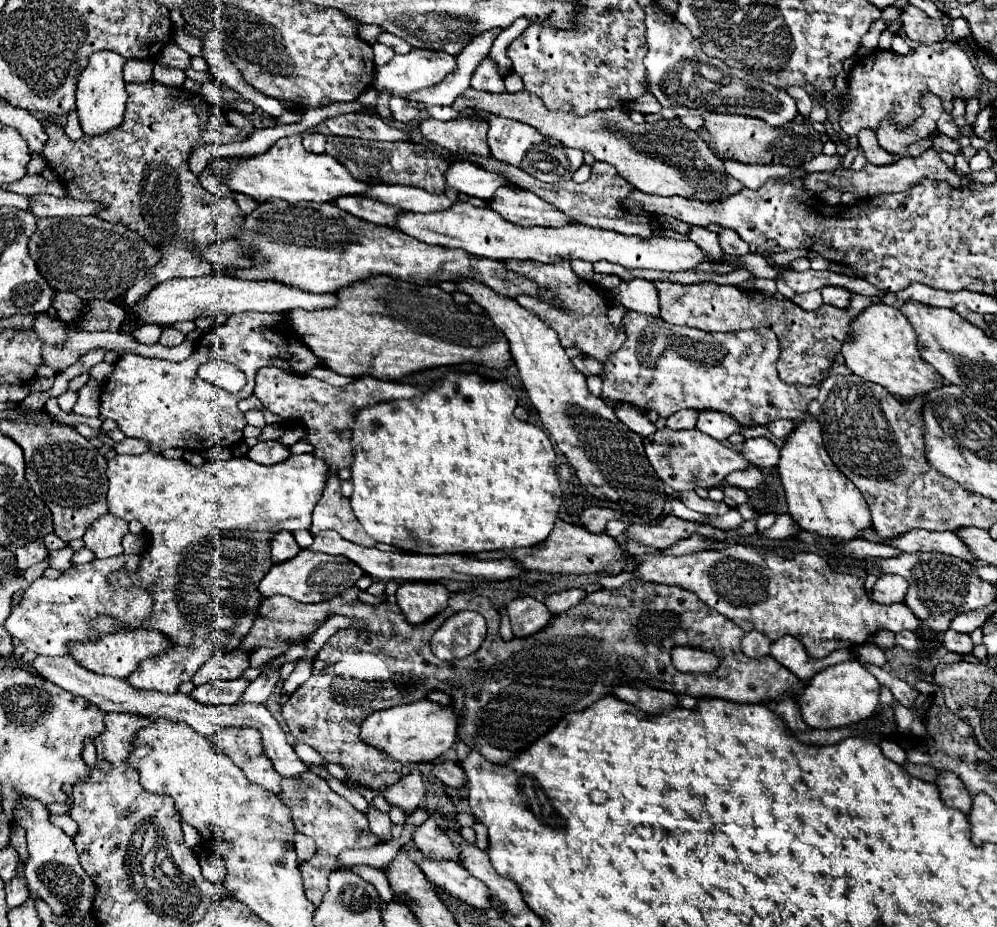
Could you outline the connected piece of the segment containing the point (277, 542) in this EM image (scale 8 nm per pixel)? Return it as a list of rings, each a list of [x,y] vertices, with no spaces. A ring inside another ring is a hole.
[[[279,532],[273,536],[273,542],[271,542],[271,562],[281,564],[281,562],[297,556],[299,550],[301,548],[297,546],[291,532]]]

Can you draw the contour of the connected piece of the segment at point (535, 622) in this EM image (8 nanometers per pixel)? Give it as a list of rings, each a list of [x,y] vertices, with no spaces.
[[[531,596],[517,598],[517,600],[509,602],[507,612],[509,612],[513,634],[519,638],[539,632],[553,618],[553,614],[547,610],[547,606]]]

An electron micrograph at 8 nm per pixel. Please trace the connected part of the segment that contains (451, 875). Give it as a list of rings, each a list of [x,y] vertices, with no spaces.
[[[425,858],[421,862],[423,874],[429,878],[431,884],[443,886],[447,892],[457,896],[459,900],[471,904],[473,908],[489,910],[491,900],[489,900],[489,888],[481,884],[481,880],[469,876],[465,868],[461,868],[455,862],[437,862],[433,858]]]

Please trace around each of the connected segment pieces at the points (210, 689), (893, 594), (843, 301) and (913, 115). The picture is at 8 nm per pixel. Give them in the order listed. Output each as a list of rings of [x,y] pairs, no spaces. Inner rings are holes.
[[[247,678],[197,686],[189,696],[201,704],[237,704],[247,688]]]
[[[879,576],[873,588],[873,600],[877,604],[895,604],[895,602],[903,602],[905,592],[907,592],[909,584],[905,578],[901,576]]]
[[[825,286],[821,288],[823,300],[825,304],[837,306],[837,308],[849,308],[849,300],[851,300],[851,292],[847,288],[839,288],[839,286]]]
[[[951,44],[943,52],[937,52],[931,46],[919,46],[911,48],[907,56],[899,56],[891,50],[875,50],[855,62],[849,72],[847,88],[849,104],[839,114],[839,126],[847,136],[855,136],[863,128],[875,132],[877,124],[881,124],[885,116],[893,116],[893,124],[897,124],[897,128],[907,128],[913,120],[917,120],[917,116],[921,116],[917,100],[925,92],[939,96],[945,112],[953,110],[955,98],[967,102],[969,98],[981,96],[977,68],[971,64],[967,52],[959,44]]]

